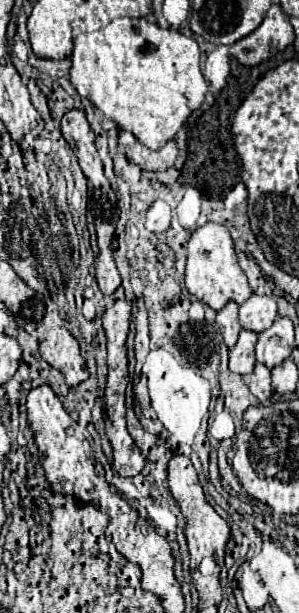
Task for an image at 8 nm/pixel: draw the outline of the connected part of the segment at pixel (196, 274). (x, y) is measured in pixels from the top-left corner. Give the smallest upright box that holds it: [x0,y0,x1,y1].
[184,222,252,310]

